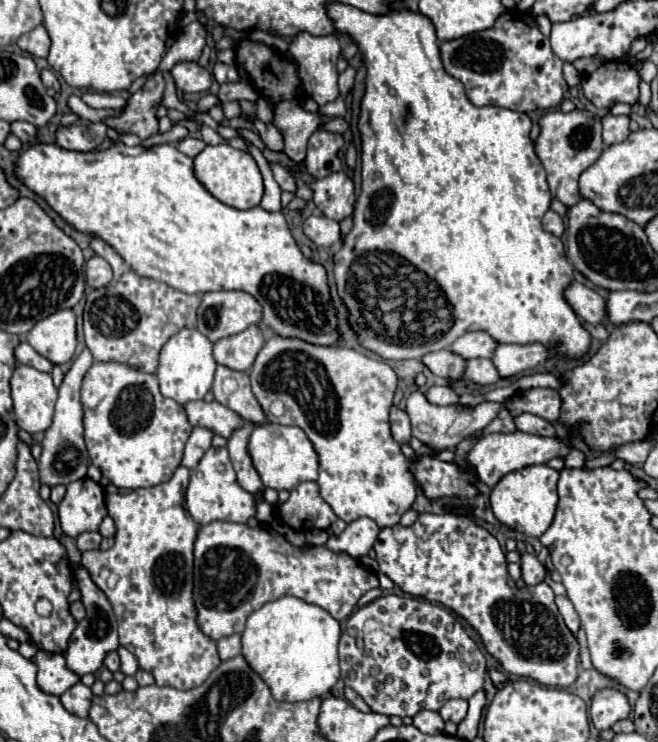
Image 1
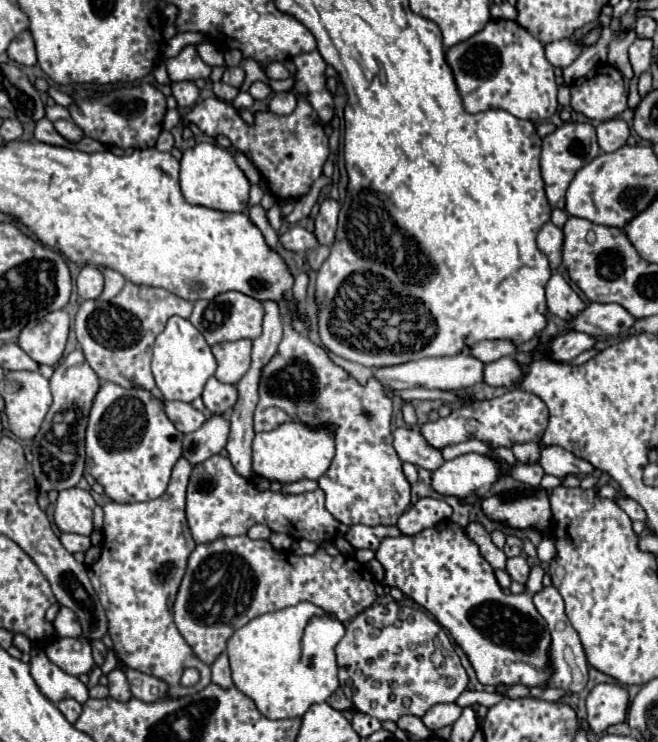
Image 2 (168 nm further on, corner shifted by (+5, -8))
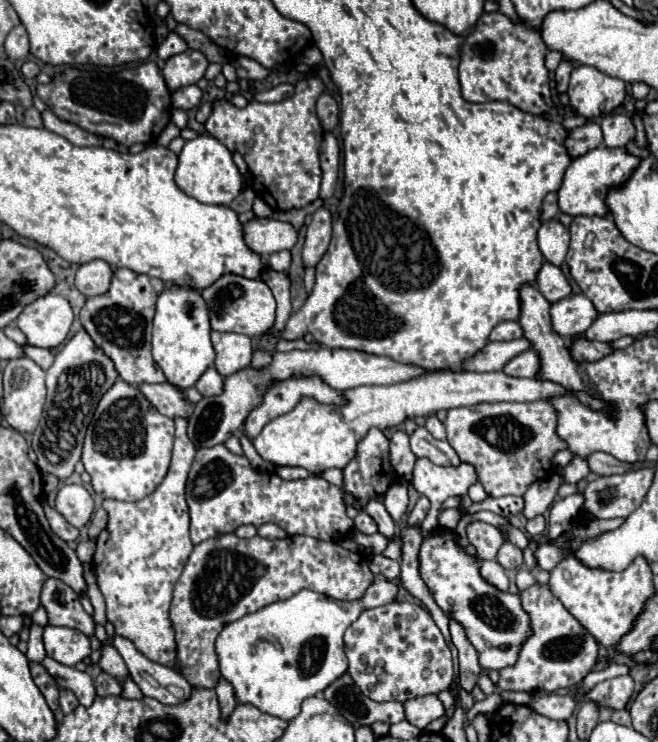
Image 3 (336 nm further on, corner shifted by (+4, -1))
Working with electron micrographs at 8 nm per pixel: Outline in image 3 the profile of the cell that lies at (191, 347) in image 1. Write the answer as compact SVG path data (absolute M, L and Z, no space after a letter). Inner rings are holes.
M165 286L155 304L155 320L153 320L153 360L161 366L163 374L173 386L191 388L201 374L213 364L215 350L209 340L211 324L209 324L209 308L195 288L181 286Z

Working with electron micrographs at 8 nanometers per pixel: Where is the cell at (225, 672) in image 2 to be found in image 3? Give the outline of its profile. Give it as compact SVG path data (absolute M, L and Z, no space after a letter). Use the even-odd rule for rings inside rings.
M221 678L219 684L217 684L217 688L215 688L215 692L217 692L217 700L219 700L219 704L221 704L221 720L227 720L227 718L231 716L233 708L237 706L233 688L231 688L231 684L229 684L227 680Z

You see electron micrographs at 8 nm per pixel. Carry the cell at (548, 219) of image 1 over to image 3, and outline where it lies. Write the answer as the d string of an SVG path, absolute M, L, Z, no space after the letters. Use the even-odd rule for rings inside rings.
M551 220L551 222L541 224L539 248L541 248L543 258L547 262L561 266L561 262L565 260L567 250L569 250L569 230L559 220Z

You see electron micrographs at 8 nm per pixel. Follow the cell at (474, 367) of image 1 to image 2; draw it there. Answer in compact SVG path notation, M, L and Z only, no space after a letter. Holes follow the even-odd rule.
M504 357L484 367L484 383L490 387L514 387L520 377L522 367L514 361L514 357Z

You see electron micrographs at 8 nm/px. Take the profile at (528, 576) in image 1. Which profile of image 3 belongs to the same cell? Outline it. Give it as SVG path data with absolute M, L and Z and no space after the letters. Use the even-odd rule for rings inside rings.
M505 542L499 552L497 552L497 562L509 572L509 570L519 570L523 566L523 552L513 546L511 542Z

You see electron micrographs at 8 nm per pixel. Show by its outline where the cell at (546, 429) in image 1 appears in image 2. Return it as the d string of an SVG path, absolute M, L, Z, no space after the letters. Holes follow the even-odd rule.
M542 441L538 445L540 445L540 465L550 475L566 477L568 473L586 475L586 473L594 471L594 467L588 461L578 459L576 455L572 455L570 451L562 449L562 447L556 447L556 445L544 447Z

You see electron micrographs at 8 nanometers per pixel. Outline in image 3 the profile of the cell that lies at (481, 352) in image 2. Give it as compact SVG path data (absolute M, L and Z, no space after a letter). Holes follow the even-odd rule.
M507 320L507 322L501 322L493 328L489 340L515 340L515 338L521 338L523 336L523 328L519 322L515 320Z

